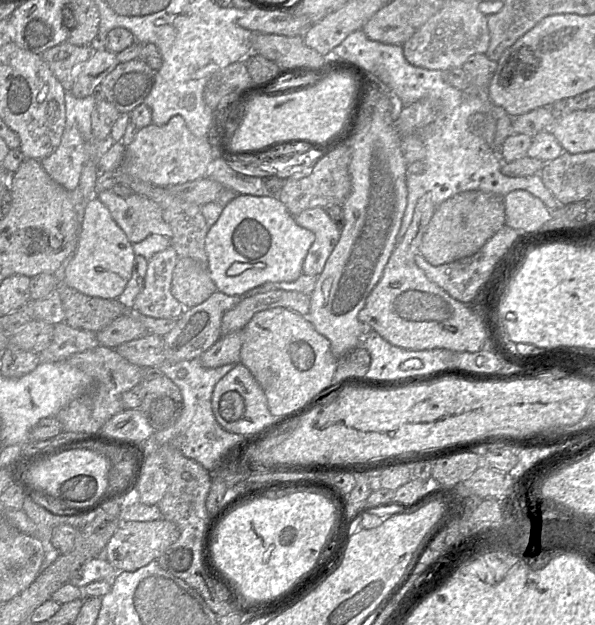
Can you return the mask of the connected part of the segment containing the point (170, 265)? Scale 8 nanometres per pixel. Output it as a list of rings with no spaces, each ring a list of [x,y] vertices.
[[[171,246],[155,253],[147,263],[141,292],[134,301],[134,309],[153,318],[178,319],[185,307],[171,293],[172,273],[178,255]]]

